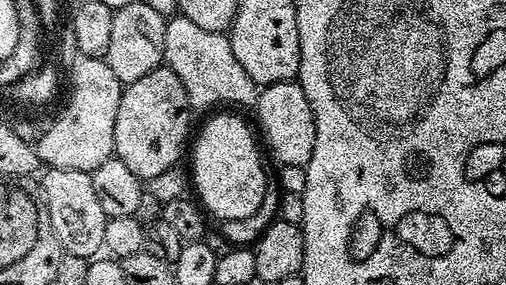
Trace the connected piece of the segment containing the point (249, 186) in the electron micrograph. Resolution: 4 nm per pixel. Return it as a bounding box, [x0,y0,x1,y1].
[190,115,269,220]

